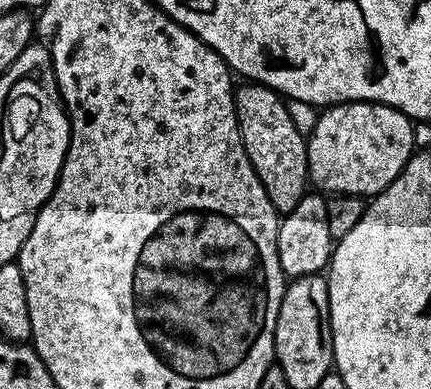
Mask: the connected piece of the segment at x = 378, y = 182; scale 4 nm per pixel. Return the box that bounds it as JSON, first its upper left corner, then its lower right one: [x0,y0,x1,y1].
[306,102,415,198]

